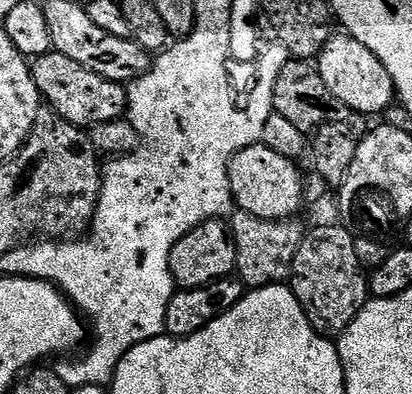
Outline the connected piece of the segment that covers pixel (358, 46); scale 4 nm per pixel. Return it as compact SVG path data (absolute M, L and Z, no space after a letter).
M348 34L340 35L330 35L329 40L323 46L321 55L316 57L317 73L323 78L327 90L331 90L331 94L335 94L335 98L339 98L339 102L343 102L343 106L347 106L354 114L361 115L362 112L365 116L380 117L395 102L395 89L391 74L387 74L387 66L383 66L383 62L379 62L379 58L375 58L375 54L371 54L371 50L363 46L363 42L359 42L354 36Z

